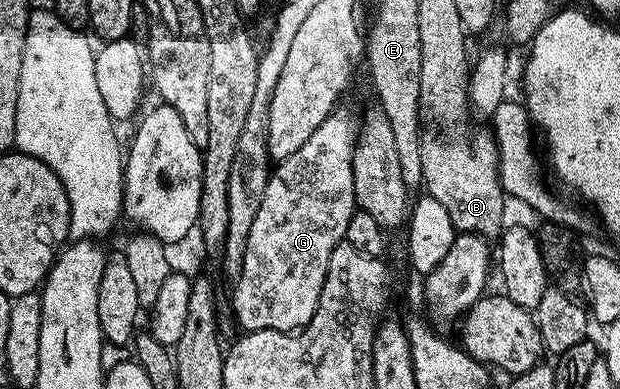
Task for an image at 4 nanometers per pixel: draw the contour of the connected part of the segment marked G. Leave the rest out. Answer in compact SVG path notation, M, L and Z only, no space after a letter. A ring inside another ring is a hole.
M339 106L334 109L334 112L328 116L319 126L310 138L304 142L299 150L280 161L271 173L268 180L268 186L261 202L261 208L255 216L255 221L249 230L247 244L244 252L244 260L242 264L242 273L240 278L235 282L235 314L243 326L244 331L257 331L259 329L267 329L271 332L288 332L293 333L304 328L309 324L311 318L318 308L318 303L321 301L322 288L326 282L327 270L330 268L331 254L334 253L335 246L342 243L345 238L347 225L351 220L351 214L356 212L356 200L354 198L354 146L357 142L357 133L359 131L357 118L354 118L353 112L349 108Z

